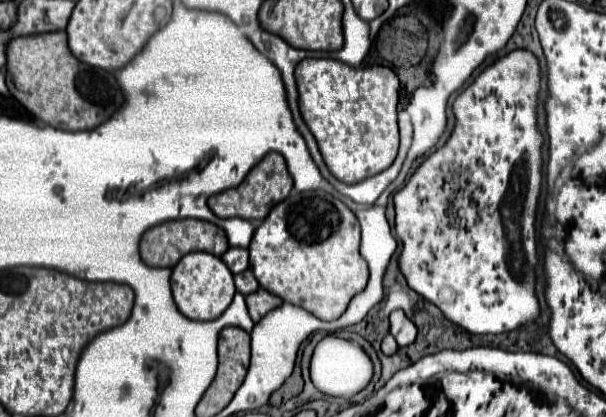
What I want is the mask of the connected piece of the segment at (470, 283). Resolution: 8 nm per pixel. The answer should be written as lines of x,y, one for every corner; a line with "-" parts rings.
514,50
508,56
496,60
492,66
488,66
454,102
454,114
456,114
456,126
452,132
452,138
436,150
432,156
428,156
422,166
412,174
408,184
396,192
394,196
394,206
396,206
396,236
402,240
402,258
400,258
400,268
408,280
408,284
422,294
426,300
434,302
444,316
466,328
472,334
500,334
500,332
510,332
522,324
528,324
536,320
540,306
534,294
534,266
538,262
536,258
536,238
534,238
534,214
536,214
536,204
538,204
538,194
540,194
540,184
542,184
542,144
544,138
536,128
536,100
538,100
538,88
540,88
540,66
534,54
528,50

